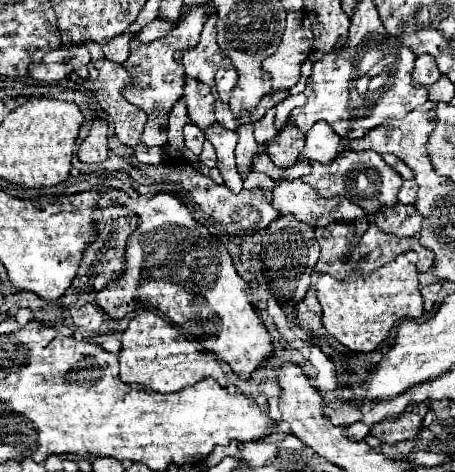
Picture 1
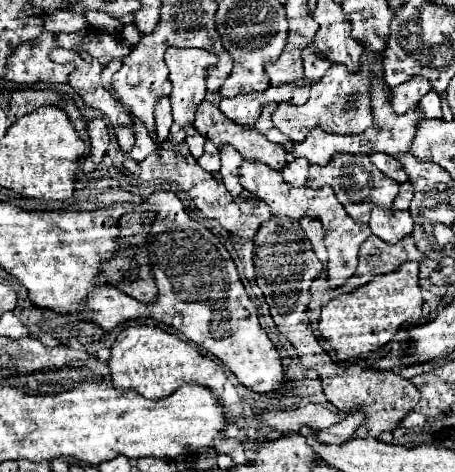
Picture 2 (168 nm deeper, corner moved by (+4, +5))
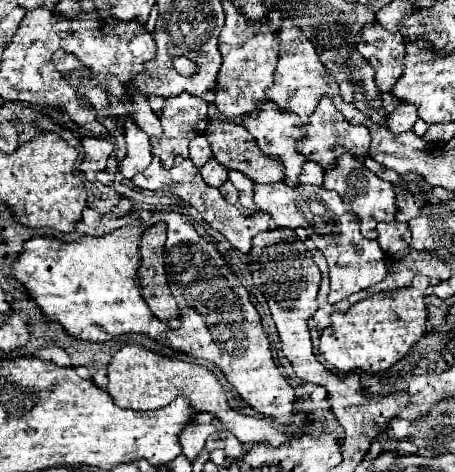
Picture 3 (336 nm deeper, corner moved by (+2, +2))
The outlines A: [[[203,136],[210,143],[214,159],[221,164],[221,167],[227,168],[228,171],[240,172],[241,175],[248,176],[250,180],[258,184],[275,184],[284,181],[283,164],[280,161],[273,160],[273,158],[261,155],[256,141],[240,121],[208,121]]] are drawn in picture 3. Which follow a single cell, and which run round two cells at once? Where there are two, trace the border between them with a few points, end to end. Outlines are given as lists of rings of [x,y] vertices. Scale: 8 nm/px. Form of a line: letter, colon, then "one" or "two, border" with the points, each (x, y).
A: one

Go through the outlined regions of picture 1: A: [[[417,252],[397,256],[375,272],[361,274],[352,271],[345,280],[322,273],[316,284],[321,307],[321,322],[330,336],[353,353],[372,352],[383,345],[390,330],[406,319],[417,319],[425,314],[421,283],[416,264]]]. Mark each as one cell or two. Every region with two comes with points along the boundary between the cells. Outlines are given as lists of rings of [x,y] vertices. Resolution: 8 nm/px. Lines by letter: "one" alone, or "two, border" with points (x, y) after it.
A: one

